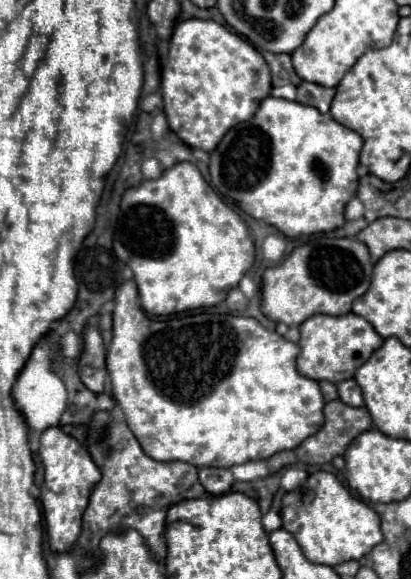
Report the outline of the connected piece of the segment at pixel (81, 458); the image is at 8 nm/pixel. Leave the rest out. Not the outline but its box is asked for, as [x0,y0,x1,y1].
[38,427,100,553]

